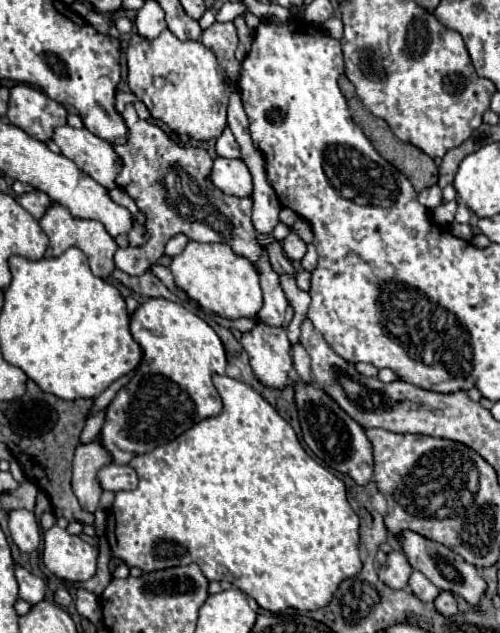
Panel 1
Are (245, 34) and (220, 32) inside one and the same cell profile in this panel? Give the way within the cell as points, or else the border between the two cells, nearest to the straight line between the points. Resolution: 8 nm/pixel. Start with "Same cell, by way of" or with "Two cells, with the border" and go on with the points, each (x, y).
Two cells, with the border (233, 22), (235, 24), (235, 27), (237, 27), (239, 38), (239, 44), (235, 53), (235, 57), (237, 58), (237, 61), (240, 62)

